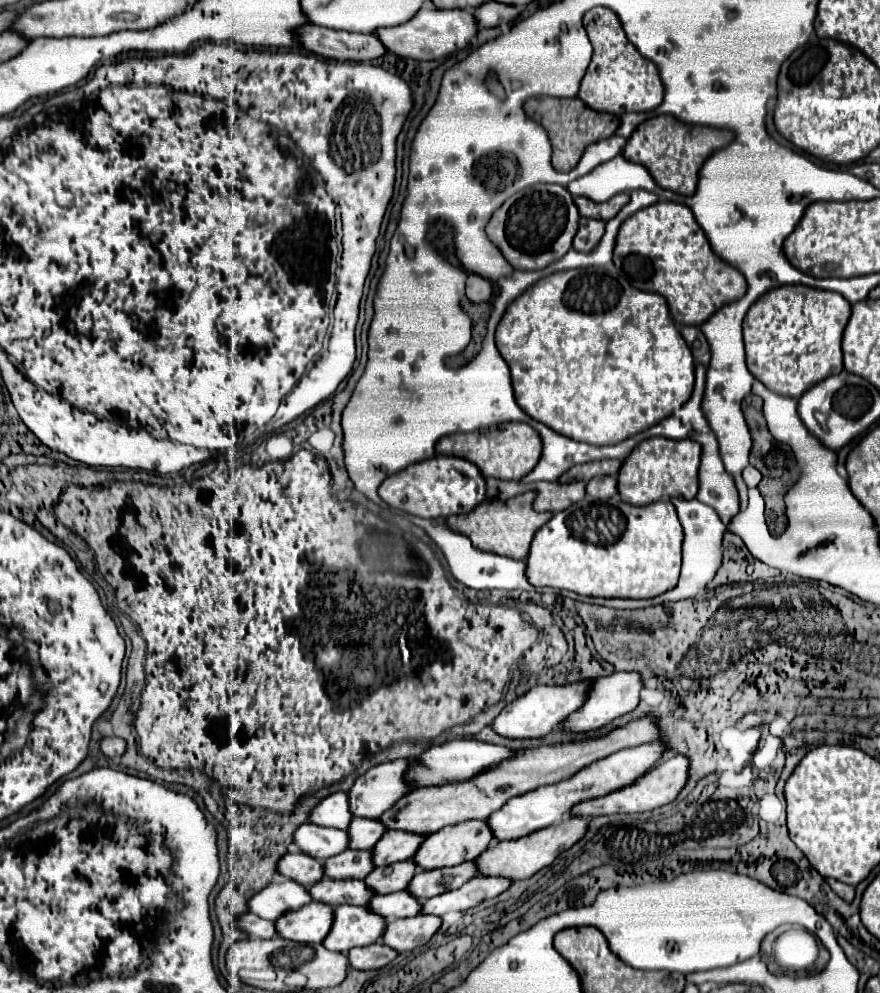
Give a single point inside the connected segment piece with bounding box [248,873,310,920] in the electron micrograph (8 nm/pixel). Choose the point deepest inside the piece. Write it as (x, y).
(280, 896)

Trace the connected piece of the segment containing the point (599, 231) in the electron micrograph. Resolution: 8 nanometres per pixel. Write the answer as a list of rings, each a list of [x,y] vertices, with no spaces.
[[[582,218],[578,234],[574,236],[574,248],[580,252],[590,252],[602,238],[604,234],[604,220],[592,220],[592,218]]]

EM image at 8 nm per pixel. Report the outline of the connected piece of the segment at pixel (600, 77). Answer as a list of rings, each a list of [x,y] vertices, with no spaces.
[[[592,8],[584,14],[584,28],[594,46],[594,56],[580,86],[580,100],[592,110],[618,116],[624,112],[656,110],[664,98],[664,86],[658,68],[626,40],[618,16],[610,8]]]

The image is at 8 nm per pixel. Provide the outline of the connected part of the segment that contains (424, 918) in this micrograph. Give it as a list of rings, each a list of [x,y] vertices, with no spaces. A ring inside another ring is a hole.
[[[416,914],[412,918],[400,918],[400,920],[390,920],[388,928],[384,932],[384,942],[394,948],[396,952],[406,952],[406,950],[414,950],[416,946],[424,946],[442,926],[442,920],[438,916],[432,914]]]

